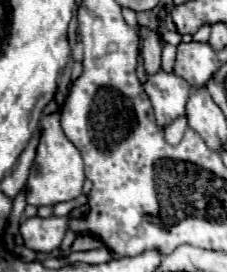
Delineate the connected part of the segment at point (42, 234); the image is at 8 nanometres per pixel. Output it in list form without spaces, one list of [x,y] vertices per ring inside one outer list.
[[[85,204],[78,208],[74,208],[66,218],[28,218],[20,224],[20,234],[24,240],[24,246],[36,252],[52,252],[60,246],[64,234],[66,234],[66,226],[70,218],[78,218],[85,216],[88,212],[88,205]]]

